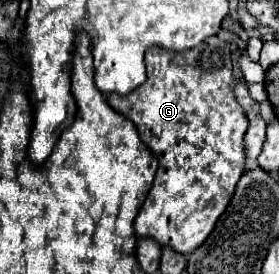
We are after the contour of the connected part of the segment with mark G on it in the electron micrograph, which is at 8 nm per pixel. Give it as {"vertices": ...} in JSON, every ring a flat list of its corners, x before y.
{"vertices":[[208,37,186,53,148,49,144,61,146,81,140,87,126,97,112,95,112,101,106,97,114,111,138,127,142,143,156,151,160,161,134,231,140,239,154,239,162,247,190,255,214,229,244,173,242,141,248,121,234,99,230,45]]}

